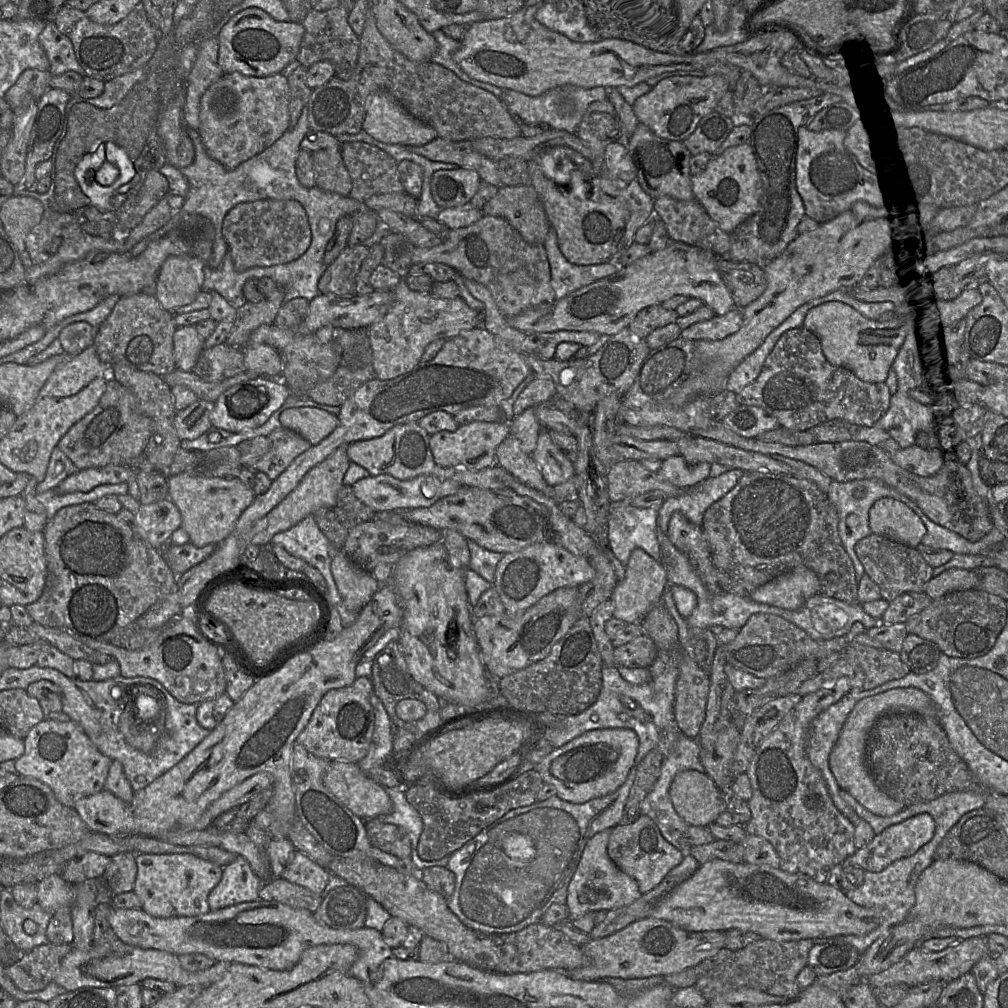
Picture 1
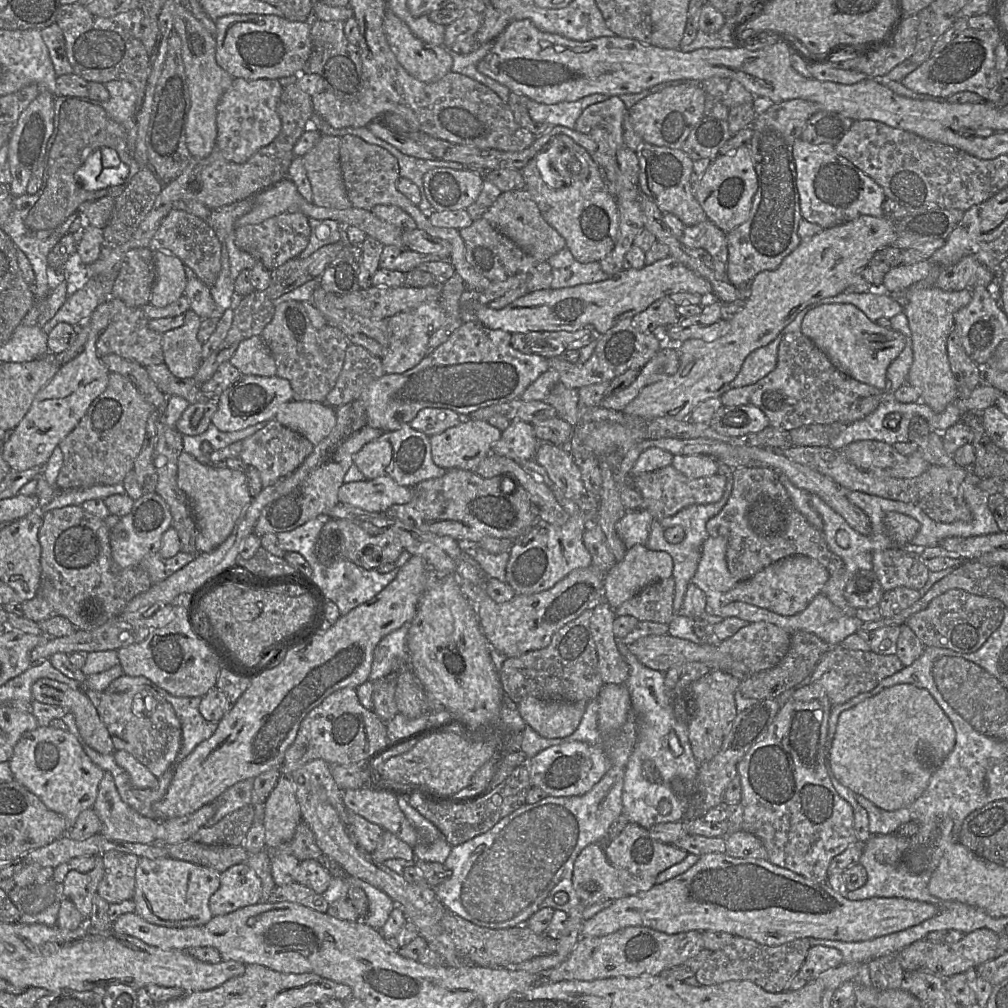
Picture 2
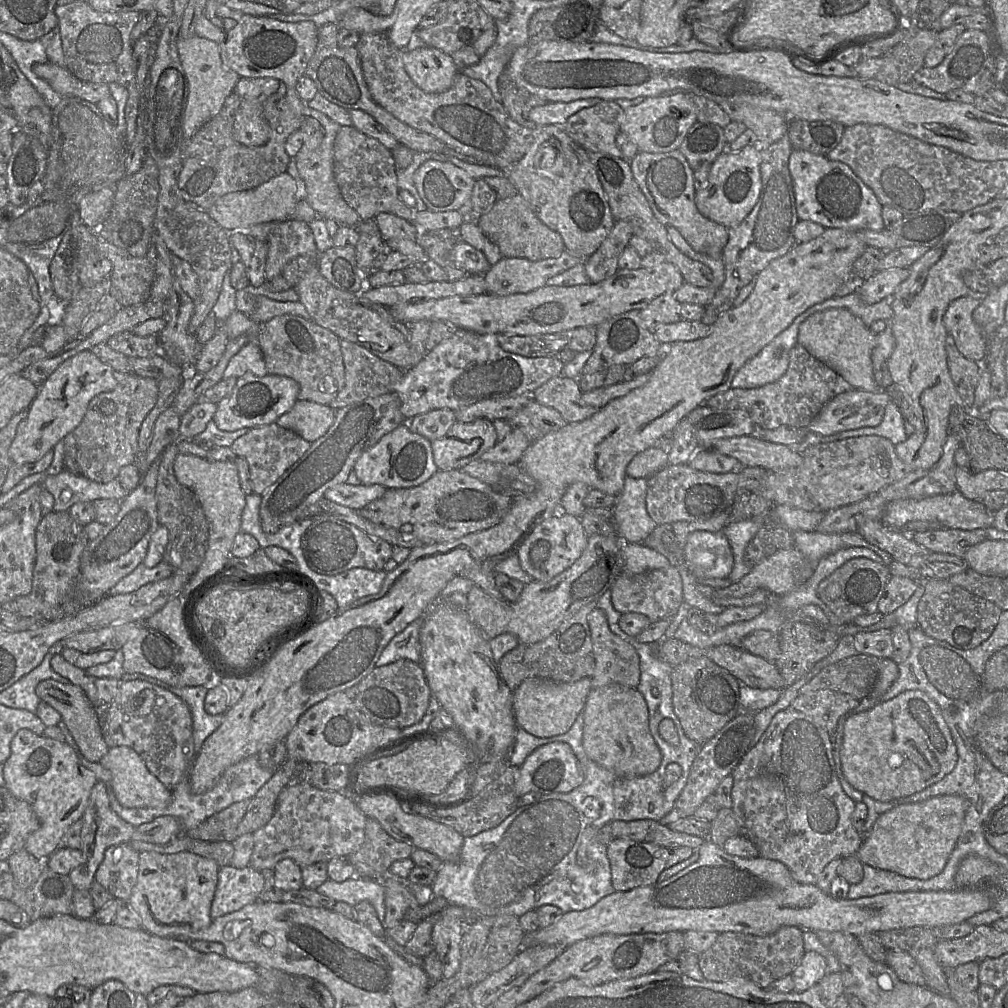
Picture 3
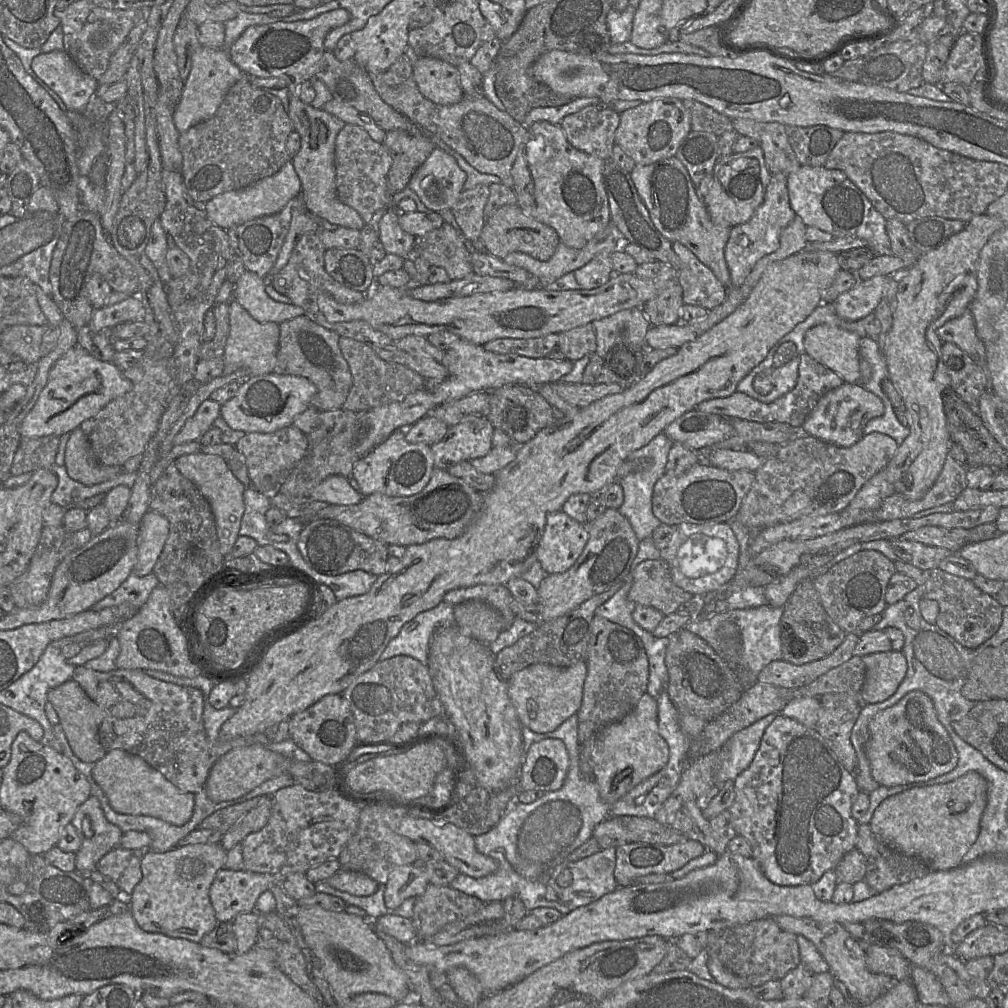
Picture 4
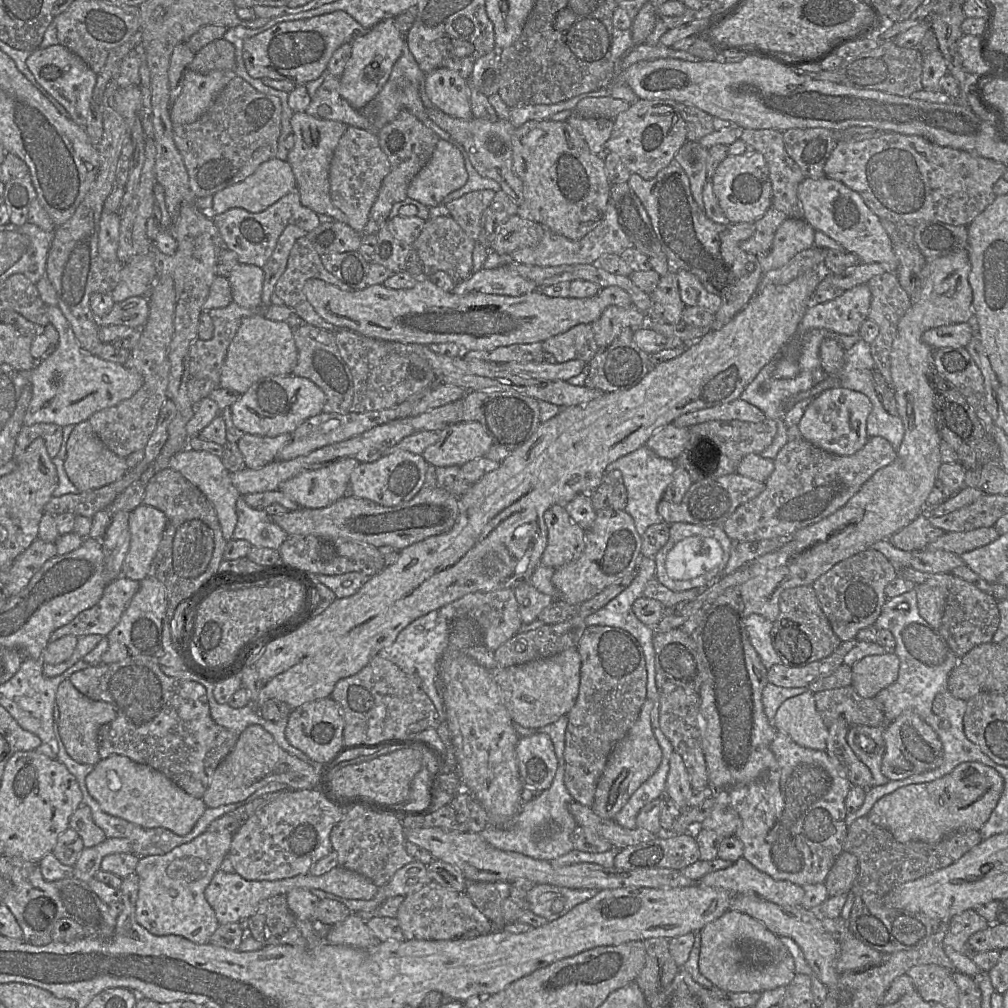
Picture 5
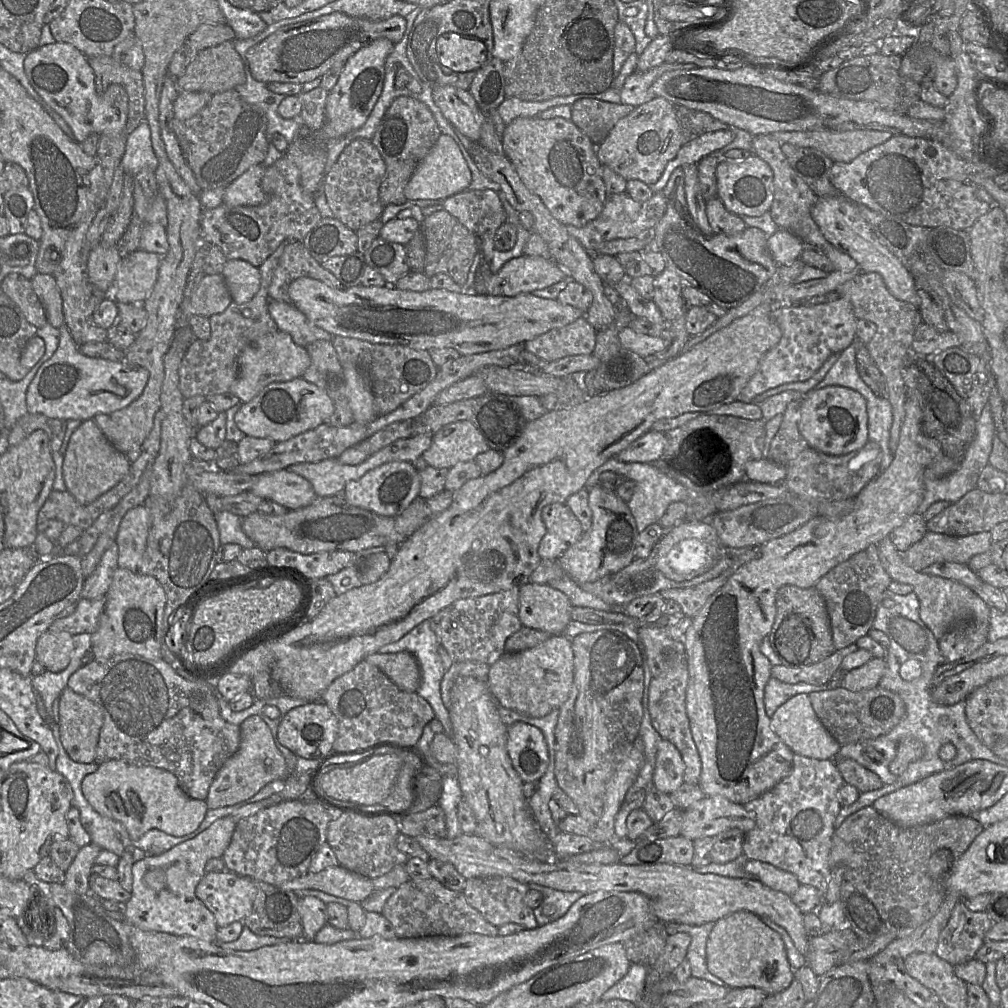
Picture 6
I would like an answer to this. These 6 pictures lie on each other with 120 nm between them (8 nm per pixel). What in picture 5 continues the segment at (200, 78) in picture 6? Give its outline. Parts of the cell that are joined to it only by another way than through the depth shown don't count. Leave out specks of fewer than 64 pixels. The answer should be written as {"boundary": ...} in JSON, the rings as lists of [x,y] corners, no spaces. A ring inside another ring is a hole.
{"boundary":[[[221,38],[205,45],[195,54],[188,69],[199,74],[208,74],[215,70],[235,71],[235,47]]]}

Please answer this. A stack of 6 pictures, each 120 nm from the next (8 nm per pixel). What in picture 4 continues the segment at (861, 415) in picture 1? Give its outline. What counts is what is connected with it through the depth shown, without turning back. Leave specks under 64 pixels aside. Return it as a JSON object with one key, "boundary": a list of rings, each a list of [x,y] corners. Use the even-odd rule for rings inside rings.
{"boundary":[[[804,353],[800,357],[795,387],[773,402],[763,403],[736,390],[730,396],[703,401],[695,409],[706,413],[718,414],[726,418],[740,418],[758,423],[780,422],[789,424],[794,428],[800,428],[818,400],[825,393],[843,383],[843,379],[838,374]]]}

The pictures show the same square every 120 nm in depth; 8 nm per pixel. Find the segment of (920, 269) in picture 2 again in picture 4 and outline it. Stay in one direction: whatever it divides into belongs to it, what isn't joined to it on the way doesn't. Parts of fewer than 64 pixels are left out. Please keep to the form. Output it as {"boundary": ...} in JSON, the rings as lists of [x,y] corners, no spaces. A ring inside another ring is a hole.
{"boundary":[[[879,275],[858,283],[840,294],[833,302],[836,314],[850,321],[856,321],[872,313],[883,297],[888,276]]]}

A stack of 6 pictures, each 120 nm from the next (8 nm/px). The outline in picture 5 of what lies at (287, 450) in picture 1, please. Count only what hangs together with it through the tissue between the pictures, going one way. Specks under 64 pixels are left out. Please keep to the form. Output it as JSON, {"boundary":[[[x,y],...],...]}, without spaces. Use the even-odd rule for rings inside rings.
{"boundary":[[[284,433],[276,437],[244,434],[237,445],[243,455],[246,468],[260,469],[276,460],[277,453],[289,440],[290,434]]]}

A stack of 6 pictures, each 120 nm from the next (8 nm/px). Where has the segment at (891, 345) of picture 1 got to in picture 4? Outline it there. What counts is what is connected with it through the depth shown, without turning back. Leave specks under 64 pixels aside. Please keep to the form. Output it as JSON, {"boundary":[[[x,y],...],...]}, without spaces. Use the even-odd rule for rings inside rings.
{"boundary":[[[821,324],[807,330],[805,353],[838,374],[844,382],[860,383],[860,336],[833,325]]]}

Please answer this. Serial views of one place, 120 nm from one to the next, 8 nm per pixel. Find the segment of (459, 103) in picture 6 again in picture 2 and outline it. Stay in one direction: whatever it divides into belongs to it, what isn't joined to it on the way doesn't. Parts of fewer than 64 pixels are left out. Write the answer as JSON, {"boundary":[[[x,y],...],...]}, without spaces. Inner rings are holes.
{"boundary":[[[389,7],[385,11],[383,27],[398,61],[417,80],[432,83],[451,72],[453,58],[449,49],[426,43],[416,37]]]}

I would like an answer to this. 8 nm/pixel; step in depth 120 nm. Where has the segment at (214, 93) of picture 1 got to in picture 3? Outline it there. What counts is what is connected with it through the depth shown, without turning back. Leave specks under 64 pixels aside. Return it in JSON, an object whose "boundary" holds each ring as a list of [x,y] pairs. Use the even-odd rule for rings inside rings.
{"boundary":[[[241,77],[234,92],[240,97],[240,106],[235,114],[233,136],[243,145],[264,145],[270,138],[271,128],[264,116],[264,101],[276,93],[280,81],[276,78]]]}

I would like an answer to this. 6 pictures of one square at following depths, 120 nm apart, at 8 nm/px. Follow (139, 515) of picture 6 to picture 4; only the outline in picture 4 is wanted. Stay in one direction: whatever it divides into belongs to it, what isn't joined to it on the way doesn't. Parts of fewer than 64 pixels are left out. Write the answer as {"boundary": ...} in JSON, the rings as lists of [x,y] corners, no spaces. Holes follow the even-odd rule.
{"boundary":[[[148,510],[139,524],[138,556],[133,573],[139,577],[153,571],[169,535],[169,521],[161,514]]]}

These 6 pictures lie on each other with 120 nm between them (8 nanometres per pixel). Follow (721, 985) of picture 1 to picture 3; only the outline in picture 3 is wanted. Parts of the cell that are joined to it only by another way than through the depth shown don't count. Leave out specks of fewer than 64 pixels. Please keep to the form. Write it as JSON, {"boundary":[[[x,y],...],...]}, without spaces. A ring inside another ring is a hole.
{"boundary":[[[782,926],[767,936],[738,932],[719,933],[715,944],[699,955],[698,966],[707,981],[721,982],[744,978],[767,989],[775,980],[791,975],[800,964],[805,954],[803,931],[795,926]]]}

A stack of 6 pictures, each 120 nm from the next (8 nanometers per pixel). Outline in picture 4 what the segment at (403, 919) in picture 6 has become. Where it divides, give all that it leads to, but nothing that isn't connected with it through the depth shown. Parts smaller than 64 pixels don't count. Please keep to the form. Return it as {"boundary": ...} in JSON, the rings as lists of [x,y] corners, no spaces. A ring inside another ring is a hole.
{"boundary":[[[429,883],[425,892],[416,898],[411,917],[417,940],[427,941],[446,925],[474,914],[482,908],[483,904],[480,899],[450,886],[437,886]]]}

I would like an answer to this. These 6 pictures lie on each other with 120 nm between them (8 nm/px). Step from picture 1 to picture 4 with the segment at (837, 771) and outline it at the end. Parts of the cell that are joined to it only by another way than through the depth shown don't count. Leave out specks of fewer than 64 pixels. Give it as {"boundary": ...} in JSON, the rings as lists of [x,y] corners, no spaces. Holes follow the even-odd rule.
{"boundary":[[[922,691],[906,694],[895,705],[877,713],[869,723],[866,755],[874,780],[885,787],[923,782],[952,771],[959,755],[939,721],[932,699]]]}

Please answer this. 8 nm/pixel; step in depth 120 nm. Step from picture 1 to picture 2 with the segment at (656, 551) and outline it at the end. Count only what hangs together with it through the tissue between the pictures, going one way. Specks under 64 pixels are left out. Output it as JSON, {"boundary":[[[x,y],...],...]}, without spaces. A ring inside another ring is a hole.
{"boundary":[[[646,509],[625,513],[615,529],[627,550],[636,544],[646,545],[653,521],[654,517]]]}

